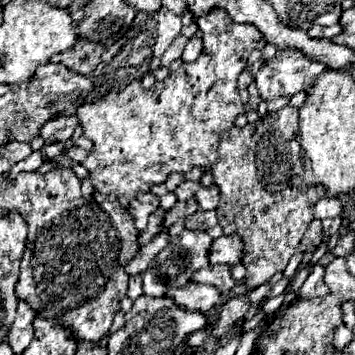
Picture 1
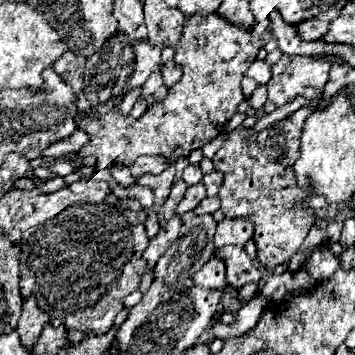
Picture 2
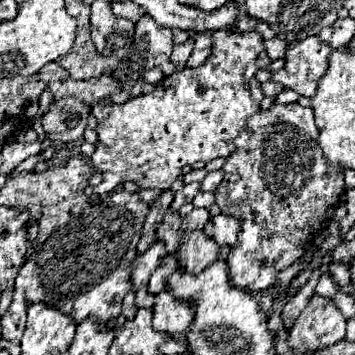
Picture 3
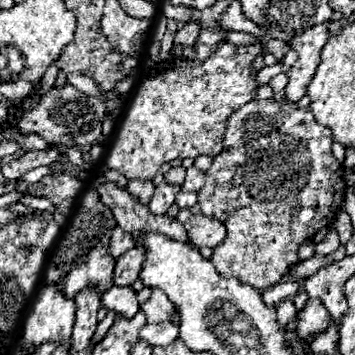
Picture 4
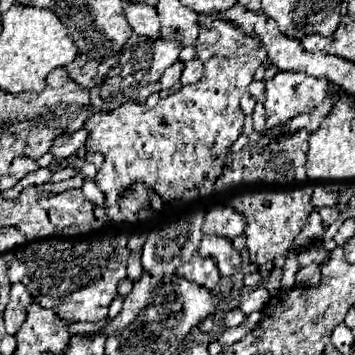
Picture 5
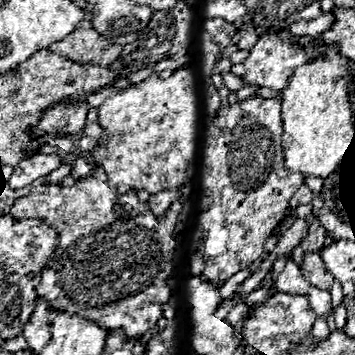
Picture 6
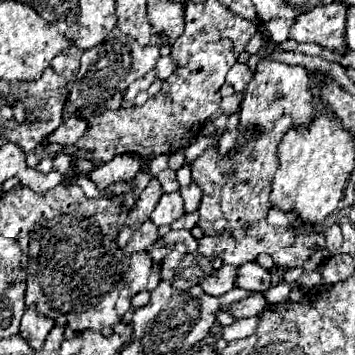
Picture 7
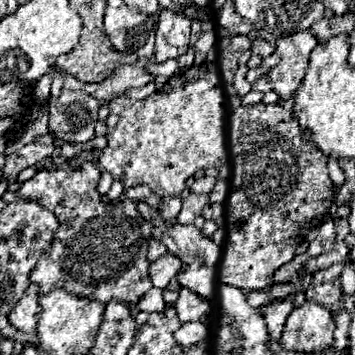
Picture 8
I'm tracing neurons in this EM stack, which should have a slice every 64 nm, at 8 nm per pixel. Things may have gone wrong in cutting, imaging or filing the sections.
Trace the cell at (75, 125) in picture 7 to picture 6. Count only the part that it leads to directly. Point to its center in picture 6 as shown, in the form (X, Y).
(67, 118)

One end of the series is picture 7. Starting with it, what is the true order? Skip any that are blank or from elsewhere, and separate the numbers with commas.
7, 2, 5, 1, 6, 3, 8, 4

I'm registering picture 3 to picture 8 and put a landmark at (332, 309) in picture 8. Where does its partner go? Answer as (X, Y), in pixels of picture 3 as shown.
(343, 304)

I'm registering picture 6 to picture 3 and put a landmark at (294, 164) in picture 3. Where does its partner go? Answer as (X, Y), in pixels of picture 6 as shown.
(260, 163)

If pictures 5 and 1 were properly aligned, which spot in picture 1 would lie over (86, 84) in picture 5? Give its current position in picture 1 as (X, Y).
(84, 72)

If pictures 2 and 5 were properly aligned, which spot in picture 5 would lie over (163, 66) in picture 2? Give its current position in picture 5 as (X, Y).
(175, 69)

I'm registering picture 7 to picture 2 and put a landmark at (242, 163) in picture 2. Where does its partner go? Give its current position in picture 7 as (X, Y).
(220, 177)

